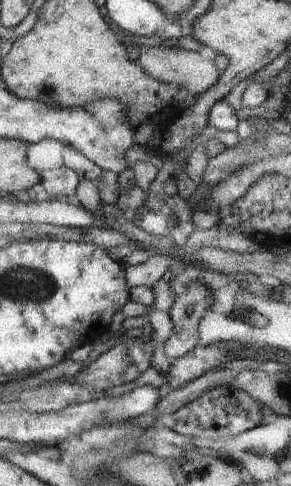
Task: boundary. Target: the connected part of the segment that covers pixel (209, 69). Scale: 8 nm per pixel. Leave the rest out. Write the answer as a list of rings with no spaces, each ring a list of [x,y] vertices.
[[[125,33],[122,44],[128,50],[136,48],[138,58],[136,62],[141,66],[145,73],[148,73],[154,80],[170,84],[176,83],[183,86],[192,95],[201,95],[207,91],[219,78],[222,73],[216,68],[214,59],[206,57],[199,52],[189,51],[181,47],[178,50],[174,47],[143,47],[132,42],[131,33]]]

